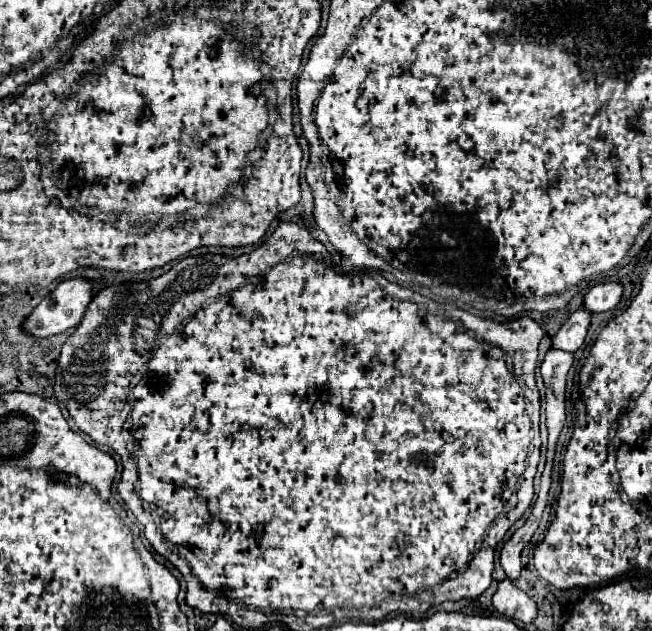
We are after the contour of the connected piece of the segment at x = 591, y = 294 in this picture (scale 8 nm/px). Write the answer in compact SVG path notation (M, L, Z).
M607 281L607 283L599 283L595 287L591 287L585 295L585 307L591 313L601 313L601 311L609 311L615 309L617 303L621 301L623 295L623 285L617 281Z

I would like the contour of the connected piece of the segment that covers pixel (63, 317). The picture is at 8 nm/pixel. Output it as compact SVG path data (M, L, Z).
M87 277L61 281L27 317L25 331L35 337L49 337L73 329L93 301L93 283Z

